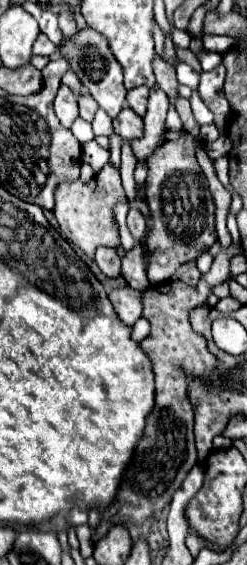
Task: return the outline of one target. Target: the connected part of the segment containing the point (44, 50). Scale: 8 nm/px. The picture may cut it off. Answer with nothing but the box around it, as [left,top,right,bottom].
[33,32,57,56]

